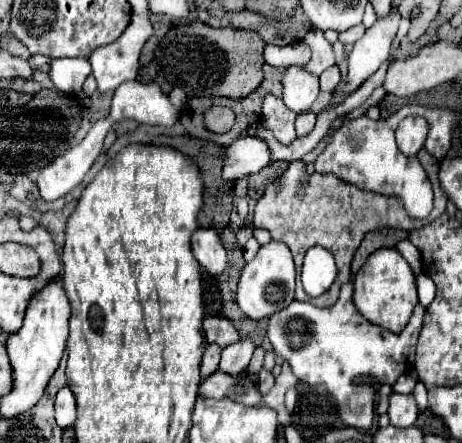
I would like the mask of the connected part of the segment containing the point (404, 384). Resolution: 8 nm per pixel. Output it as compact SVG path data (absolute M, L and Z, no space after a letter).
M409 370L405 372L405 376L401 376L401 380L397 380L397 388L393 388L393 392L401 392L401 394L411 394L415 384L417 384L417 372Z

